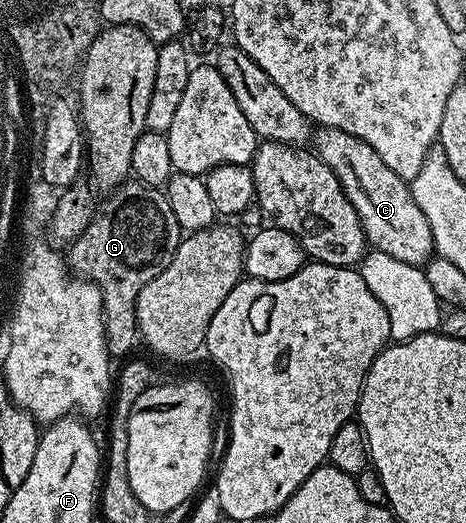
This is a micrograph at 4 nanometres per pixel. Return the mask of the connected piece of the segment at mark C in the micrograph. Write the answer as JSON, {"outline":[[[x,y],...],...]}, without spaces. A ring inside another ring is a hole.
{"outline":[[[321,127],[318,132],[311,139],[315,153],[333,170],[335,177],[339,177],[343,193],[347,193],[348,200],[359,214],[368,246],[409,265],[428,263],[434,254],[431,225],[427,225],[427,217],[415,204],[409,183],[392,172],[371,145],[353,134],[334,127]]]}

